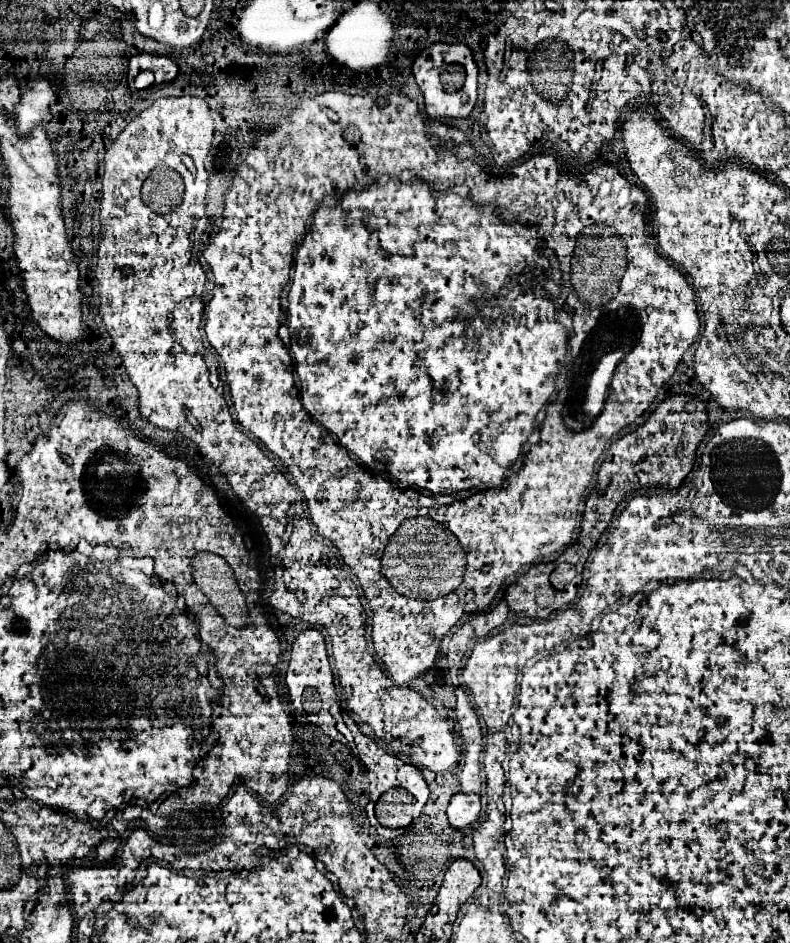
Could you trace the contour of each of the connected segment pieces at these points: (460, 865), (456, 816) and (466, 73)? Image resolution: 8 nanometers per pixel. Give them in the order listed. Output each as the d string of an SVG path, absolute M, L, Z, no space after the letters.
M457 858L445 872L445 880L437 894L437 906L459 908L479 884L481 876L475 866L465 858Z
M463 792L453 794L447 806L449 824L453 828L467 828L479 818L479 812L481 812L479 794L463 794Z
M431 44L413 62L415 80L425 96L425 110L431 118L467 118L477 100L477 64L471 50L465 44Z

